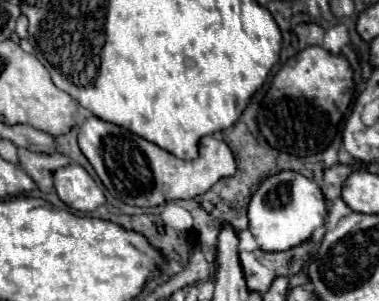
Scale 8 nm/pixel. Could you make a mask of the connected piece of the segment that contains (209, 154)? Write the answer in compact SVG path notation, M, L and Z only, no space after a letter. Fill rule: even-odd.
M88 117L78 129L78 145L104 187L120 201L138 207L156 207L172 199L192 199L206 193L218 179L230 177L236 171L236 163L230 147L214 137L206 135L200 139L198 157L182 161L162 147L138 137L136 133L102 121L100 117Z

